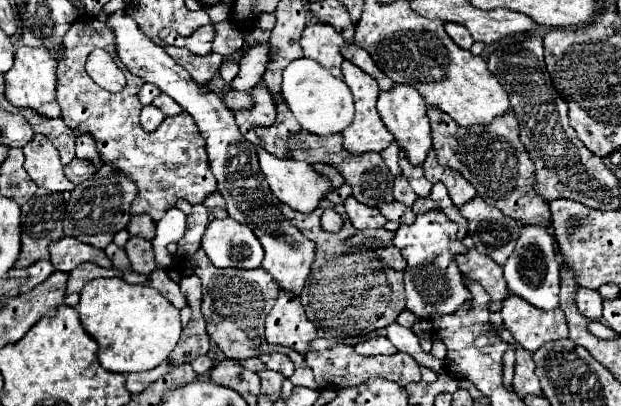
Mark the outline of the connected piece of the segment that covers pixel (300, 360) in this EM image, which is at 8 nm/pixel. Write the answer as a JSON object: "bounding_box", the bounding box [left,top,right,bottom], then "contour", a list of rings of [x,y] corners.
{"bounding_box":[289,352,317,388],"contour":[[[289,352],[289,358],[295,364],[295,372],[291,376],[291,382],[295,386],[307,386],[307,388],[317,388],[315,380],[313,380],[313,372],[311,368],[305,364],[305,358],[299,352]]]}

